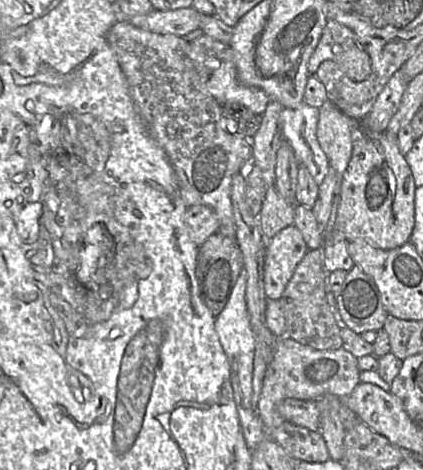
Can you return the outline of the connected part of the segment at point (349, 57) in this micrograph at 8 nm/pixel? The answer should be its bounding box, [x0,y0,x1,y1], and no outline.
[307,20,371,82]

